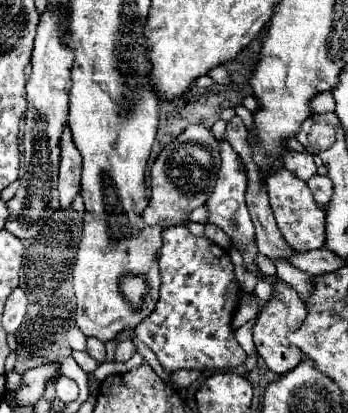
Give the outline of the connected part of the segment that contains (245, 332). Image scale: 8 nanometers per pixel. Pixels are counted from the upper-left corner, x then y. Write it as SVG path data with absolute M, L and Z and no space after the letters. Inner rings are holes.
M254 318L252 320L248 320L244 326L240 326L238 330L236 330L236 340L240 342L240 346L244 348L244 352L246 354L256 354L256 350L252 348L252 328L254 328Z

